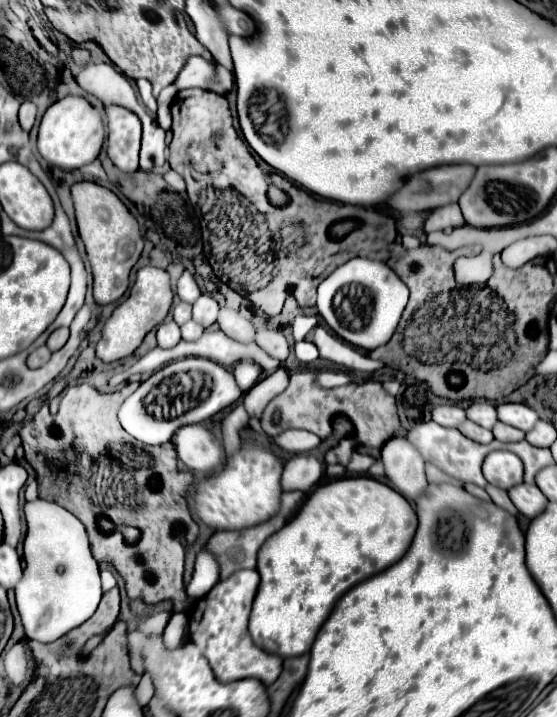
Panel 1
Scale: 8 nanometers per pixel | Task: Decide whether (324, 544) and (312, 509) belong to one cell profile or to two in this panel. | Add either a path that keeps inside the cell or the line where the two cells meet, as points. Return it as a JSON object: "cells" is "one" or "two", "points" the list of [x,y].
{"cells":"one","points":[[312,519]]}

